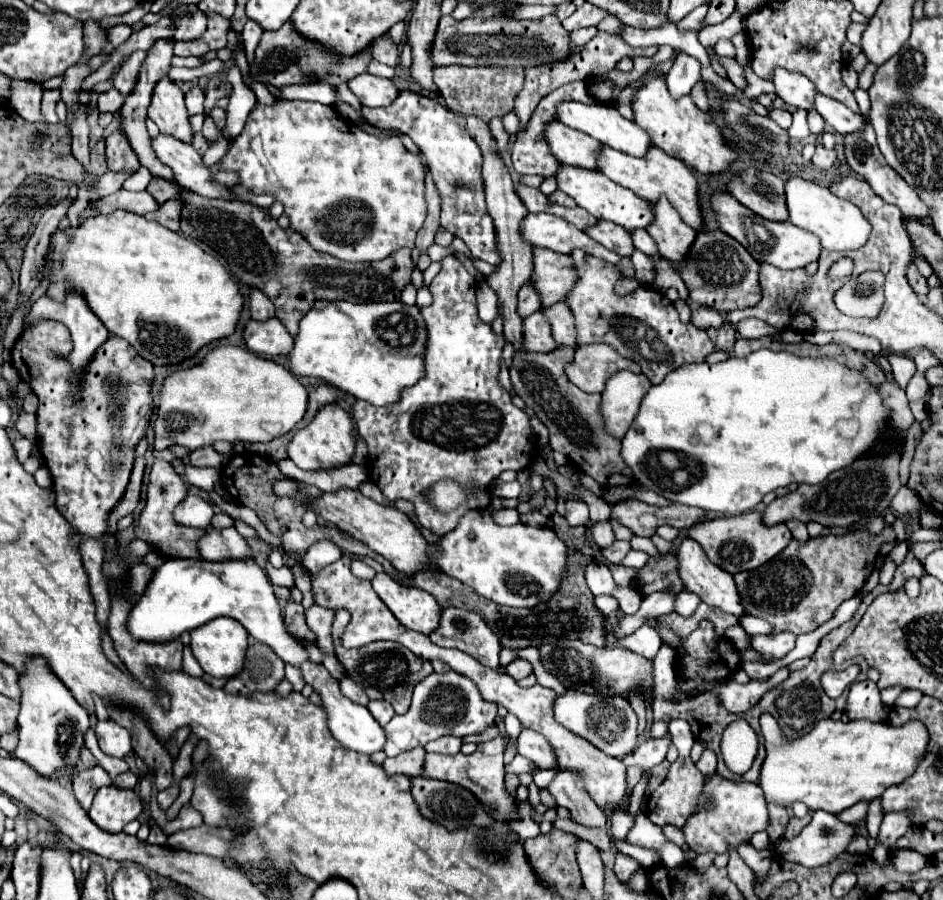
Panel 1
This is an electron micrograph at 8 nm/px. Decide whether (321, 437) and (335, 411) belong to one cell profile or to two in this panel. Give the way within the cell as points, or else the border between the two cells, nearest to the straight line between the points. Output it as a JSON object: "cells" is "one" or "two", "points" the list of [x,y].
{"cells":"one","points":[[325,422]]}

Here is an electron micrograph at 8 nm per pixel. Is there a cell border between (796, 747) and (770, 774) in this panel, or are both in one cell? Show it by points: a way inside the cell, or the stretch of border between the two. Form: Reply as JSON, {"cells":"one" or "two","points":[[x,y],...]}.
{"cells":"one","points":[[788,766]]}

